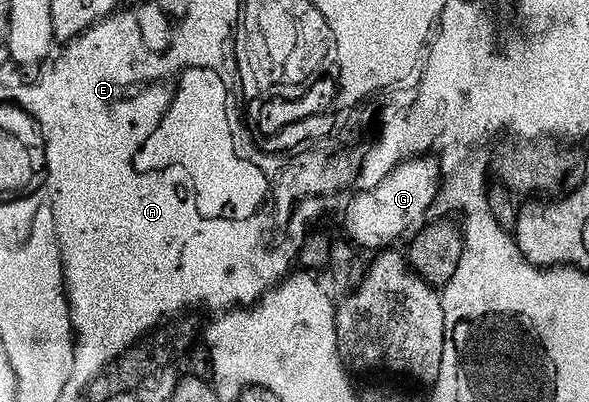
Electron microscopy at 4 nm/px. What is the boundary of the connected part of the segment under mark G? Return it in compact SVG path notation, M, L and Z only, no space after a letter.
M420 156L404 161L376 191L354 201L357 203L345 216L346 235L364 251L381 252L396 245L396 241L411 226L416 227L428 210L436 205L442 175L441 163L436 157Z

